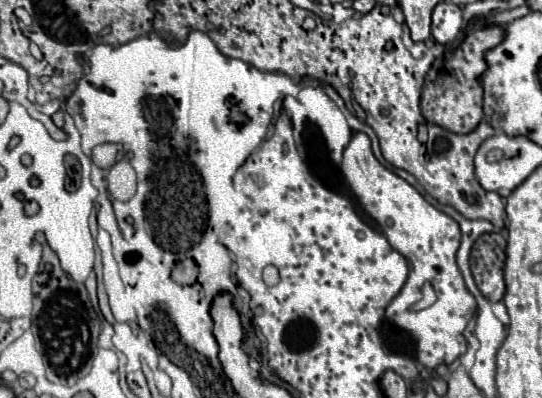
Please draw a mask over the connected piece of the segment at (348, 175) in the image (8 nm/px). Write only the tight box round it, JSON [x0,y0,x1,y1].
[341,132,475,368]

